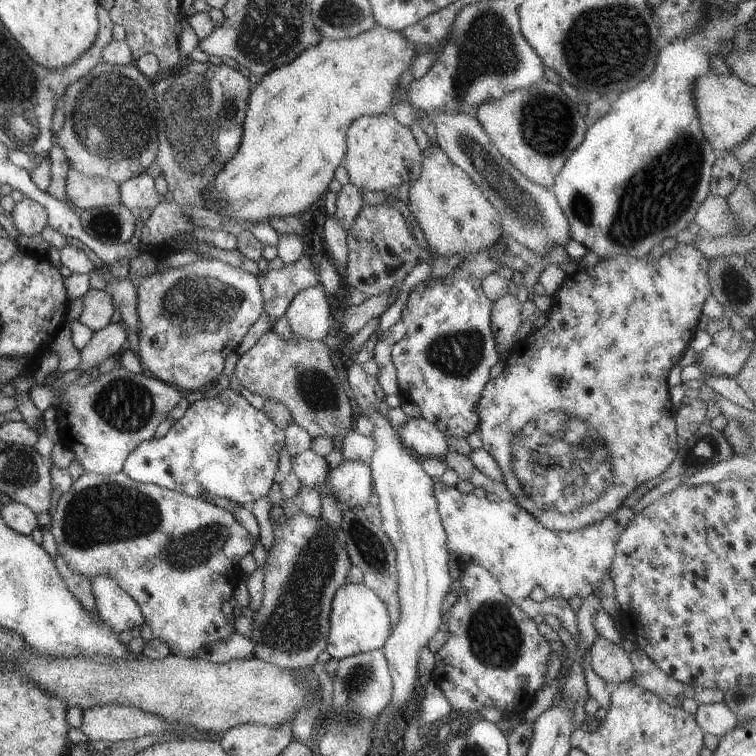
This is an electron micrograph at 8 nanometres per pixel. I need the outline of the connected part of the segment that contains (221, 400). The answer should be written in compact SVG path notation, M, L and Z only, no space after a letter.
M228 388L214 398L204 397L190 403L184 416L172 424L164 437L141 442L130 452L122 471L136 482L156 484L197 499L216 497L244 504L270 492L284 445L284 430L278 428L265 412L255 409L237 389Z

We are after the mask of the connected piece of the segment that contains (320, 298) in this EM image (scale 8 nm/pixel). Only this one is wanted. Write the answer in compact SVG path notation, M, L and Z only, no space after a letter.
M320 284L300 290L285 315L292 333L309 341L323 341L335 324L327 294Z

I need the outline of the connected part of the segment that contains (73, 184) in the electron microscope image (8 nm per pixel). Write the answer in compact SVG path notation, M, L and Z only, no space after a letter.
M68 169L65 186L77 210L120 205L120 186L116 181Z

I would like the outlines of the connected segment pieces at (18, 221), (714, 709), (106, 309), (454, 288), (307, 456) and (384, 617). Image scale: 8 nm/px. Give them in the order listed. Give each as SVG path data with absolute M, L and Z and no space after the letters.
M28 197L16 202L16 206L11 211L14 226L18 229L19 234L26 236L34 236L44 230L44 227L48 225L47 214L48 212L44 210L42 204L38 204Z
M724 701L698 705L695 717L698 726L706 734L714 734L718 739L728 734L730 730L734 730L740 721Z
M89 288L88 292L82 296L82 302L82 313L78 320L93 332L108 326L112 320L112 314L117 310L114 300L104 290Z
M450 273L438 278L428 286L426 281L412 288L405 308L401 310L401 320L407 326L406 336L394 343L392 360L396 366L401 396L418 404L421 416L434 424L447 438L467 438L478 429L477 404L484 386L491 379L490 368L500 359L492 332L493 302L482 288L482 280L476 276L458 278Z
M311 449L294 456L291 460L291 471L298 476L300 482L306 486L319 489L324 482L326 476L329 476L331 468L326 457L320 456Z
M344 583L332 598L330 628L326 638L326 652L342 660L350 656L382 649L392 630L392 620L386 604L364 583Z

